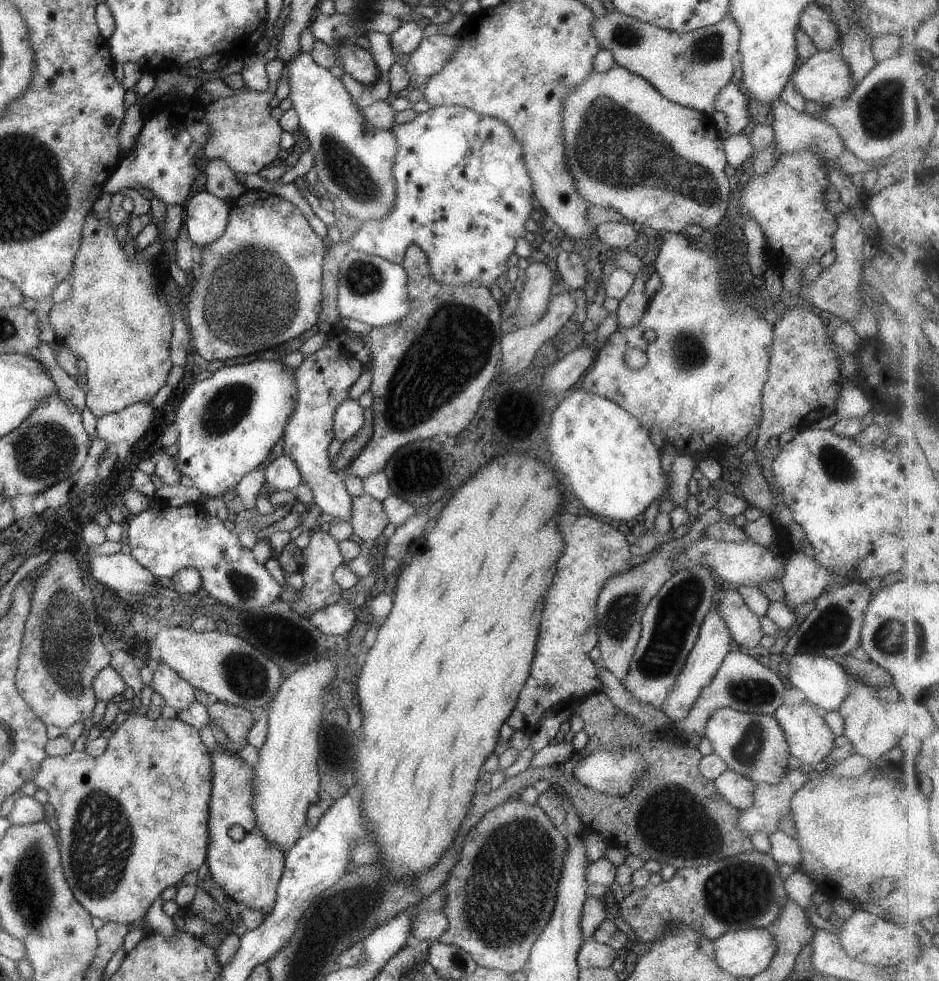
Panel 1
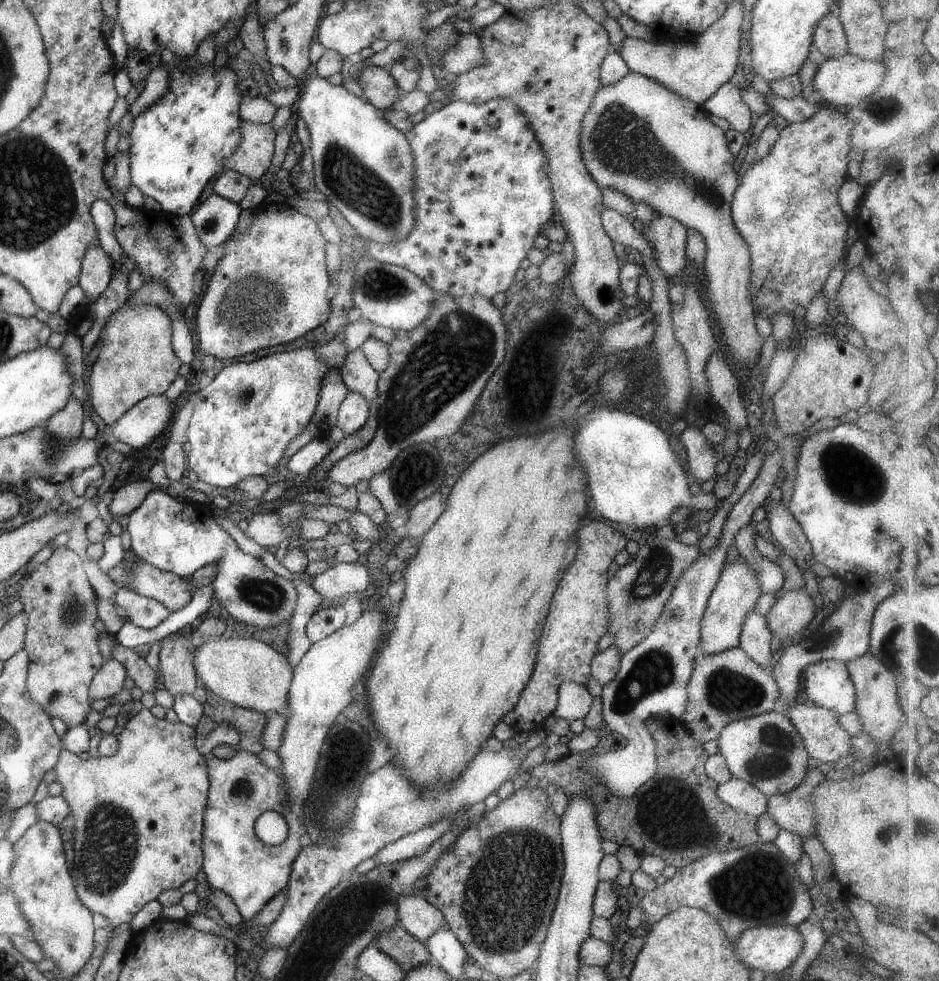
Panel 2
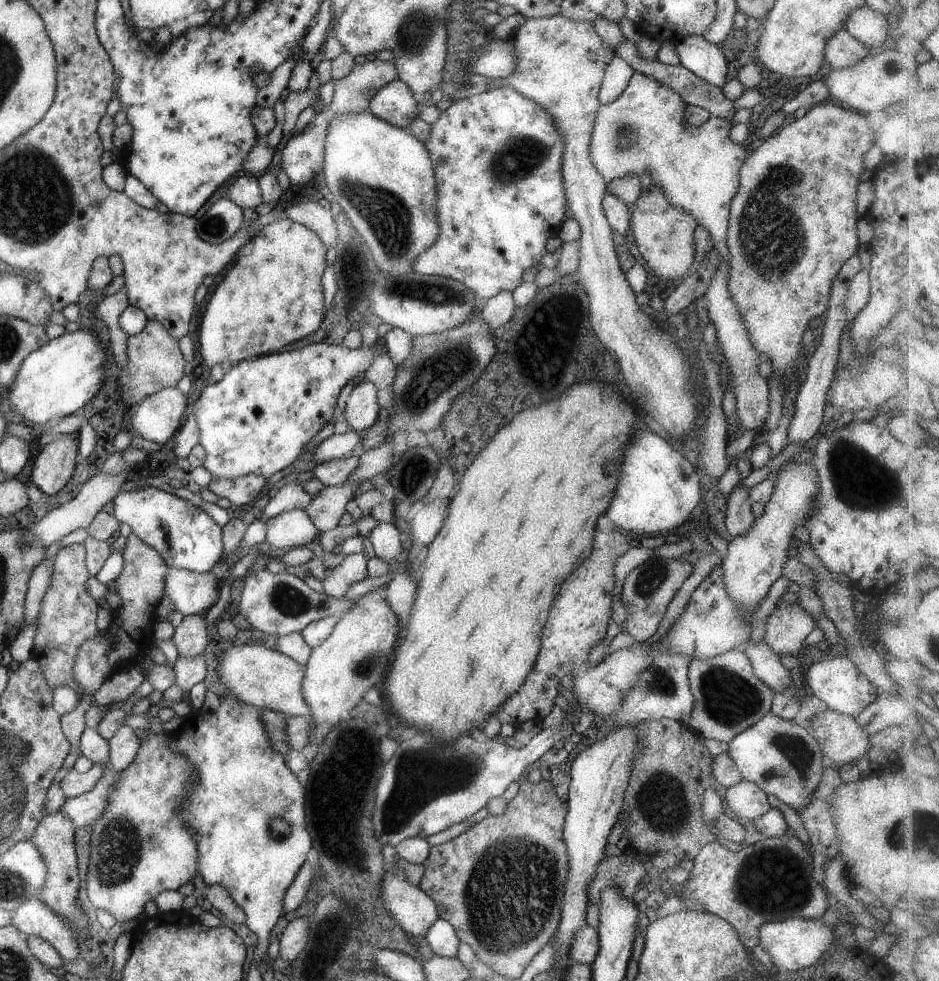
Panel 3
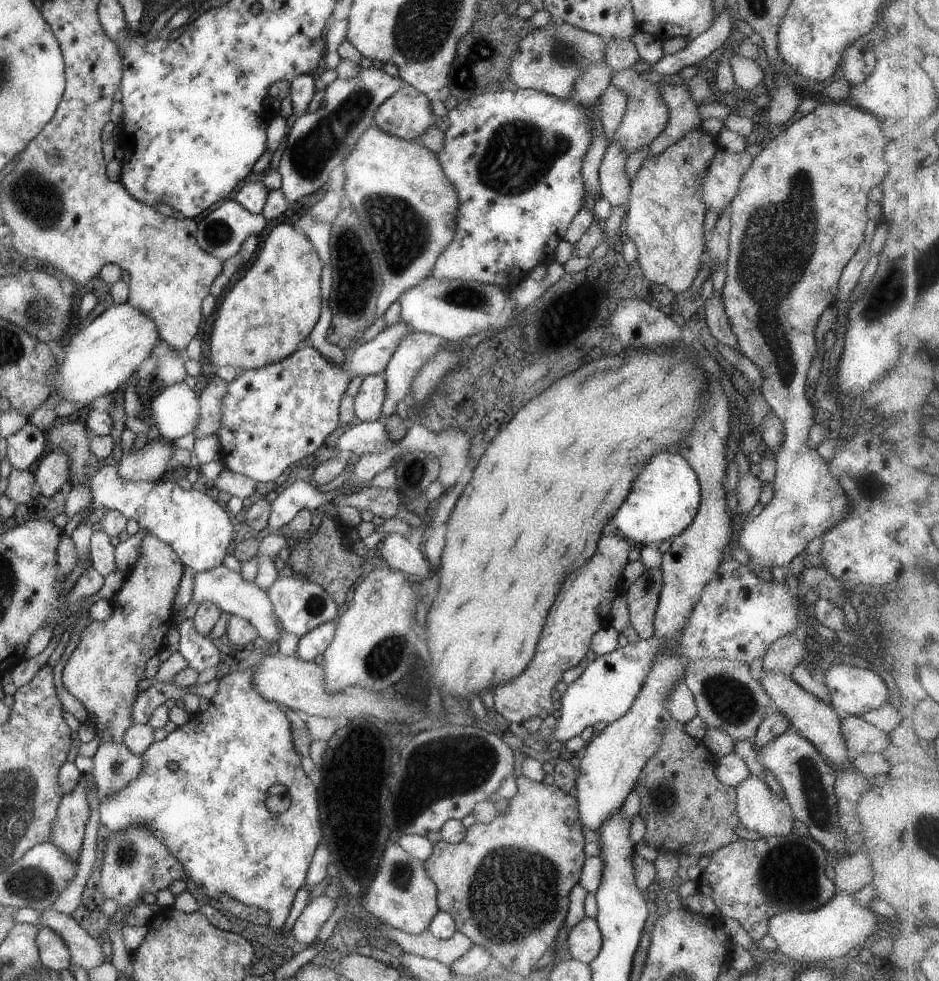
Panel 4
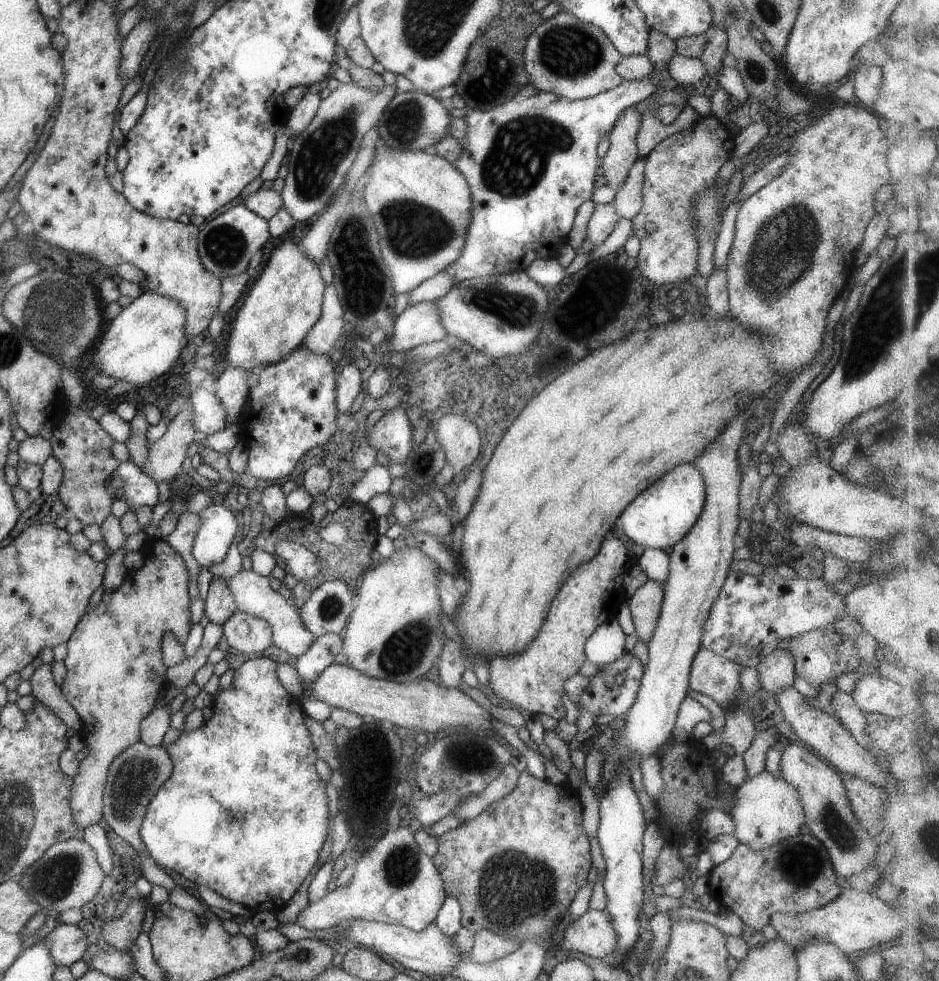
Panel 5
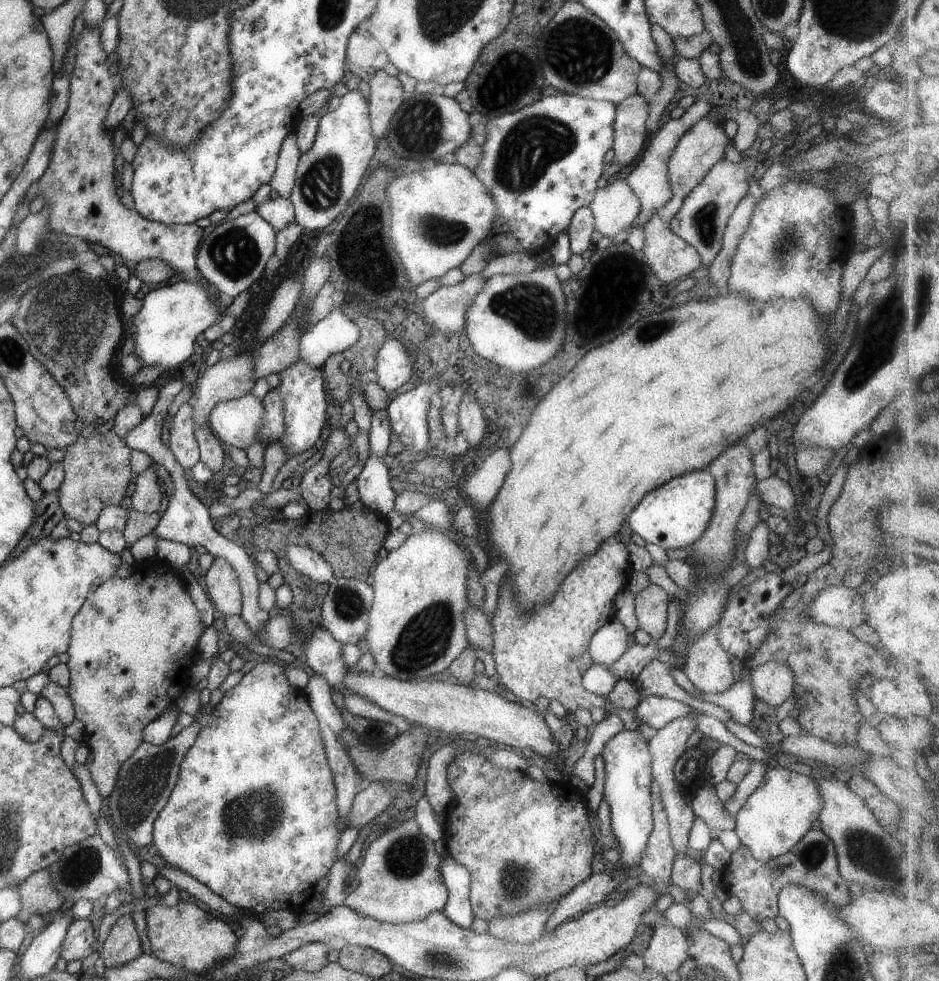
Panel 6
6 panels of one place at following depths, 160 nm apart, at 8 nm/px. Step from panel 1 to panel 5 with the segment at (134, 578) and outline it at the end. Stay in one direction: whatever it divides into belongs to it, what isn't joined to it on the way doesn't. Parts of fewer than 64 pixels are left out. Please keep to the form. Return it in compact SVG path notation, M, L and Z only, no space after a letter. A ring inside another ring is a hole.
M239 570L231 578L226 578L226 583L236 602L236 610L248 615L262 618L268 622L272 630L272 644L285 650L291 657L300 657L309 649L309 645L316 640L302 623L298 608L291 602L286 602L276 589L270 588L268 577L261 576L255 571Z

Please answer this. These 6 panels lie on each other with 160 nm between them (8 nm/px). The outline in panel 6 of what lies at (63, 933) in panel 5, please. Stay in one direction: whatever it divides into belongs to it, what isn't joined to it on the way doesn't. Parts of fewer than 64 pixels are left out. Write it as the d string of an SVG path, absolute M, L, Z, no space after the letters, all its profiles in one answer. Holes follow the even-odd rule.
M73 919L71 924L67 926L67 932L65 932L65 937L61 942L59 956L66 963L74 960L81 961L95 950L98 950L98 943L93 938L93 928L86 919Z

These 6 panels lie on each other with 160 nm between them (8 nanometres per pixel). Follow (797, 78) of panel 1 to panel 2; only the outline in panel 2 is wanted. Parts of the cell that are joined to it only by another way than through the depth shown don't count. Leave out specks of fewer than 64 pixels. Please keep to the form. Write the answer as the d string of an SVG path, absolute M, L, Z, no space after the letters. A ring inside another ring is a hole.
M843 55L823 61L812 79L813 90L820 93L825 104L837 108L853 108L860 100L869 96L880 84L886 71L882 58L867 60L855 55Z

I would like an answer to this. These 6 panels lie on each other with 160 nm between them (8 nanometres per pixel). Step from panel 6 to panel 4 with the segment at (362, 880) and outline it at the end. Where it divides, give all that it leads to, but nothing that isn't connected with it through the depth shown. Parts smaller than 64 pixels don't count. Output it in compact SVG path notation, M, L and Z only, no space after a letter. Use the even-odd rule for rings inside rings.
M389 838L376 873L358 898L361 898L362 907L373 918L410 935L416 935L423 932L437 914L436 894L435 885L428 878L423 863L405 852L397 840ZM325 895L313 897L294 920L290 933L297 942L310 944L334 908L335 899L333 900Z

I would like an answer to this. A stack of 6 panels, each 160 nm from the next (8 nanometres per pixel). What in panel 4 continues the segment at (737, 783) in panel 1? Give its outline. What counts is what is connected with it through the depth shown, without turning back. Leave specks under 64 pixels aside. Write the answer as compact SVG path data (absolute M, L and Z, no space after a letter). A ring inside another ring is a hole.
M750 774L734 791L738 824L748 831L760 834L761 837L791 833L794 814L787 799L775 795L763 779Z

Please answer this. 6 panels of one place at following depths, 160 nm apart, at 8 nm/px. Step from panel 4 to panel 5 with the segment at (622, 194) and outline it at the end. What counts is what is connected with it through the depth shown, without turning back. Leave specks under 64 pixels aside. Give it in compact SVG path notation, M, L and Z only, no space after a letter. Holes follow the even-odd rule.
M627 107L608 132L609 146L599 160L599 173L612 190L623 184L631 165L638 157L636 134L640 127L640 118L641 114L635 107Z

